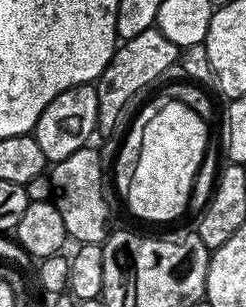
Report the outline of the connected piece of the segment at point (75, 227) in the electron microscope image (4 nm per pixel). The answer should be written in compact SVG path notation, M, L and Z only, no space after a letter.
M93 146L74 150L70 158L55 161L50 168L52 181L52 200L58 214L62 214L62 223L69 237L77 245L103 245L110 235L108 228L108 200L104 197L104 160Z

